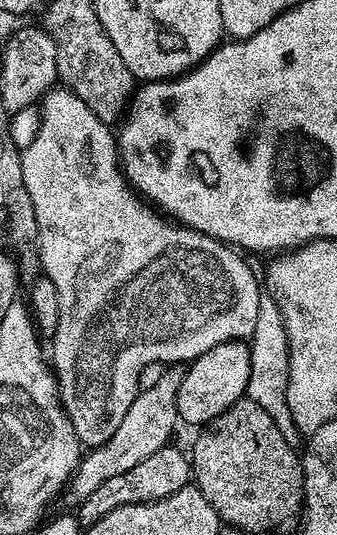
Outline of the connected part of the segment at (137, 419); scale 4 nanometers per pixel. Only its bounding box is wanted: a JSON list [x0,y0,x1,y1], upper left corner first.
[66,365,184,505]

